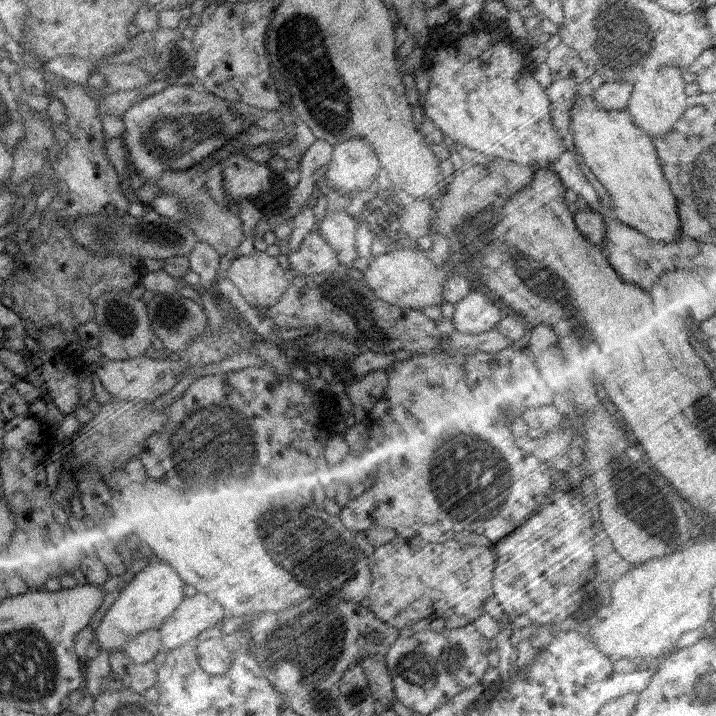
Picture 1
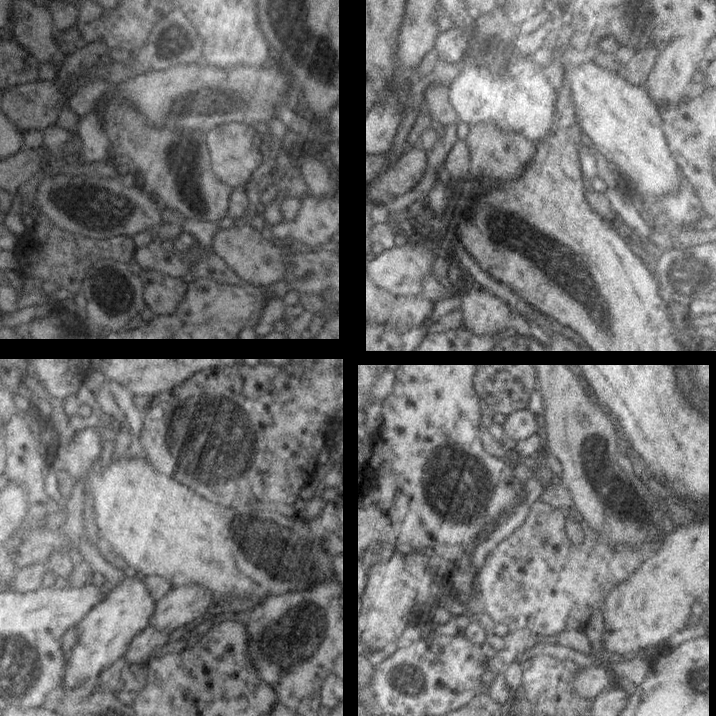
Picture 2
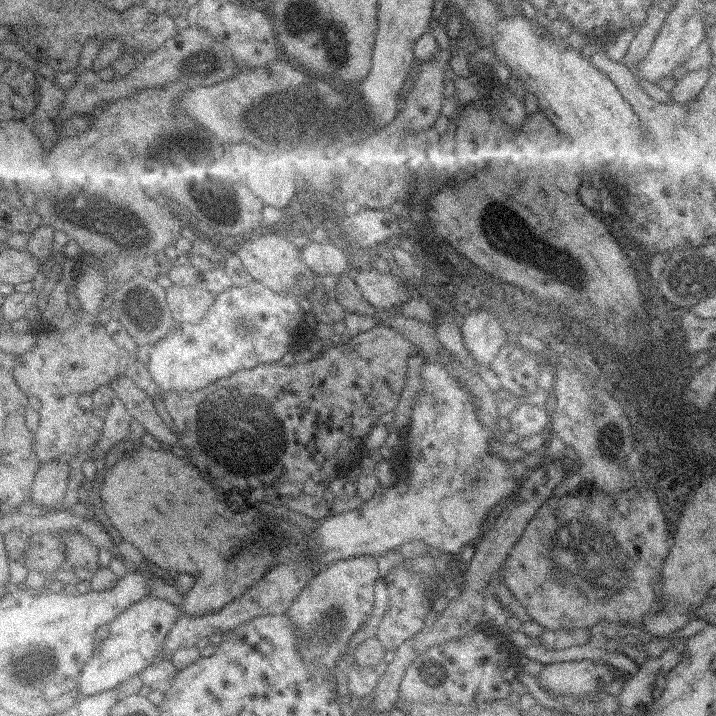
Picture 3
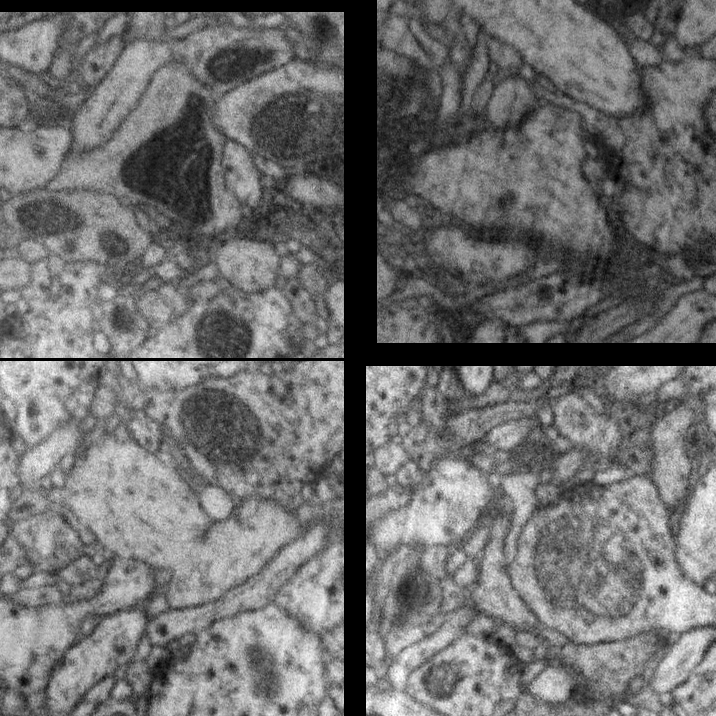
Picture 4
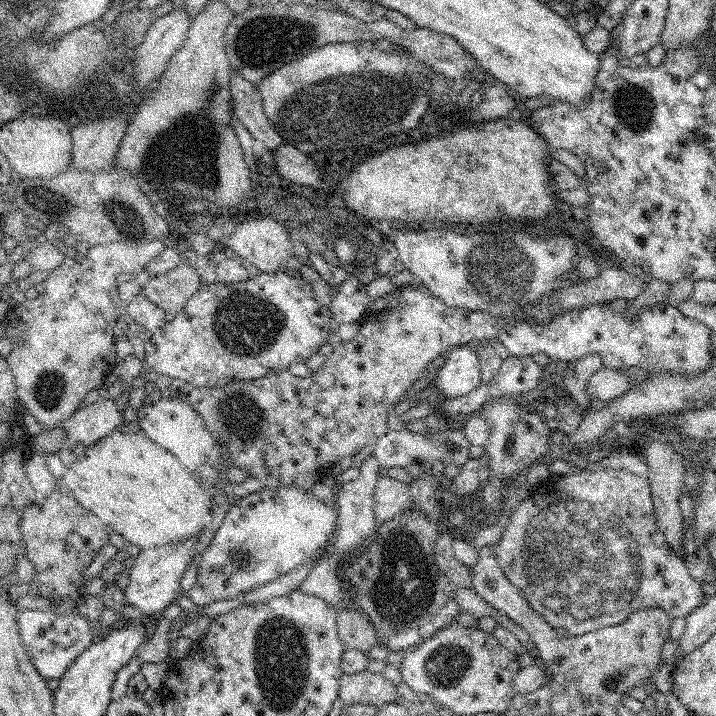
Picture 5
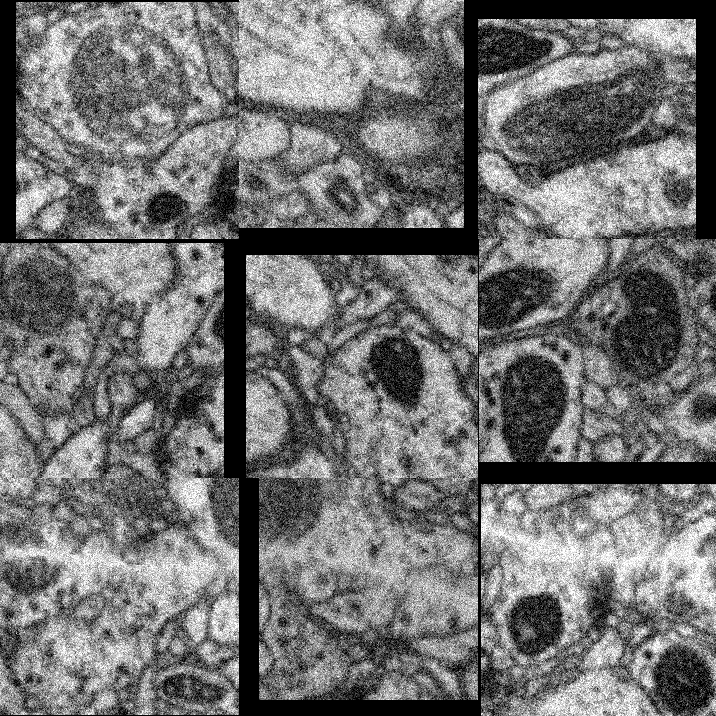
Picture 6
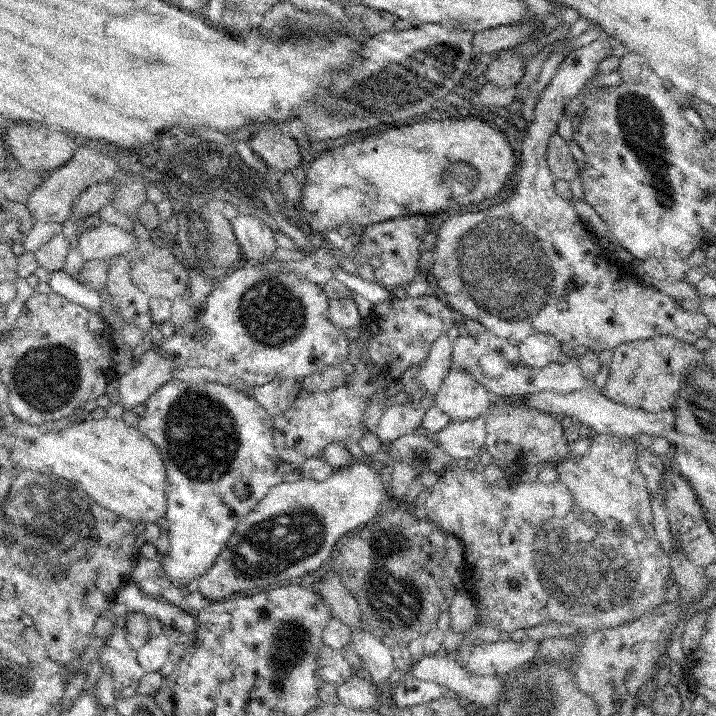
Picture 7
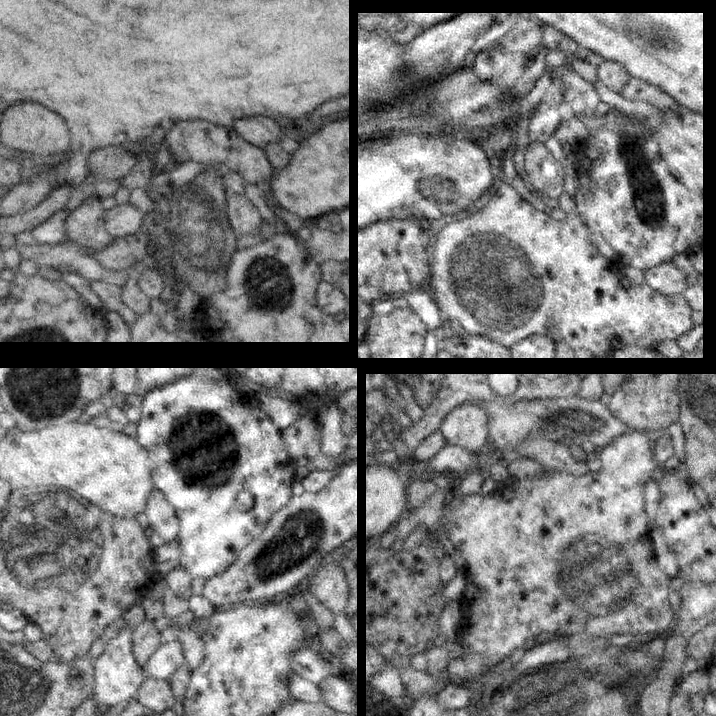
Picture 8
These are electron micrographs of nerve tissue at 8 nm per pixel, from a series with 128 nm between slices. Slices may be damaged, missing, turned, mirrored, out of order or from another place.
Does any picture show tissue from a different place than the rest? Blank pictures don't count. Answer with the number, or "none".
none

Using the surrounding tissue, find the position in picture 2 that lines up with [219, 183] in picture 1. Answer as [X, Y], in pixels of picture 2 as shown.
[208, 160]

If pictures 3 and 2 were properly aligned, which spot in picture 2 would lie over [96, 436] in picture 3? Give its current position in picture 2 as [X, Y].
[72, 437]

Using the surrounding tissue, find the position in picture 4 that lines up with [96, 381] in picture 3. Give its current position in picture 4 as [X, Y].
[72, 384]

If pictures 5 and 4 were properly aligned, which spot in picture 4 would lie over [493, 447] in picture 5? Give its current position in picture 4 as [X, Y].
[501, 454]

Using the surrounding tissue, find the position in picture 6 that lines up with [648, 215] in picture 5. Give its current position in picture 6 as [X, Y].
[409, 468]

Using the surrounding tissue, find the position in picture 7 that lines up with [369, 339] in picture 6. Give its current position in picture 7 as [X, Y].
[608, 86]

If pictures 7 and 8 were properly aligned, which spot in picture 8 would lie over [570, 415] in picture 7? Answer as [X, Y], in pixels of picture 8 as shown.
[577, 431]

